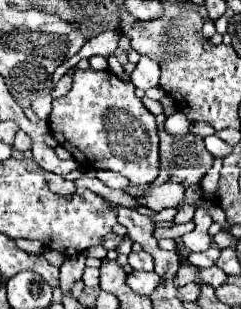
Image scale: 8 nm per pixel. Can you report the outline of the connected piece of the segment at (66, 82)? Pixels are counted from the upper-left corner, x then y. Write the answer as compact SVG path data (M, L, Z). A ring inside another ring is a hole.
M70 69L70 73L66 73L66 75L58 81L58 85L56 85L56 87L54 87L54 91L52 91L52 97L54 97L54 99L58 99L58 97L62 97L62 95L66 95L66 93L70 91L72 75L74 75L74 69Z

